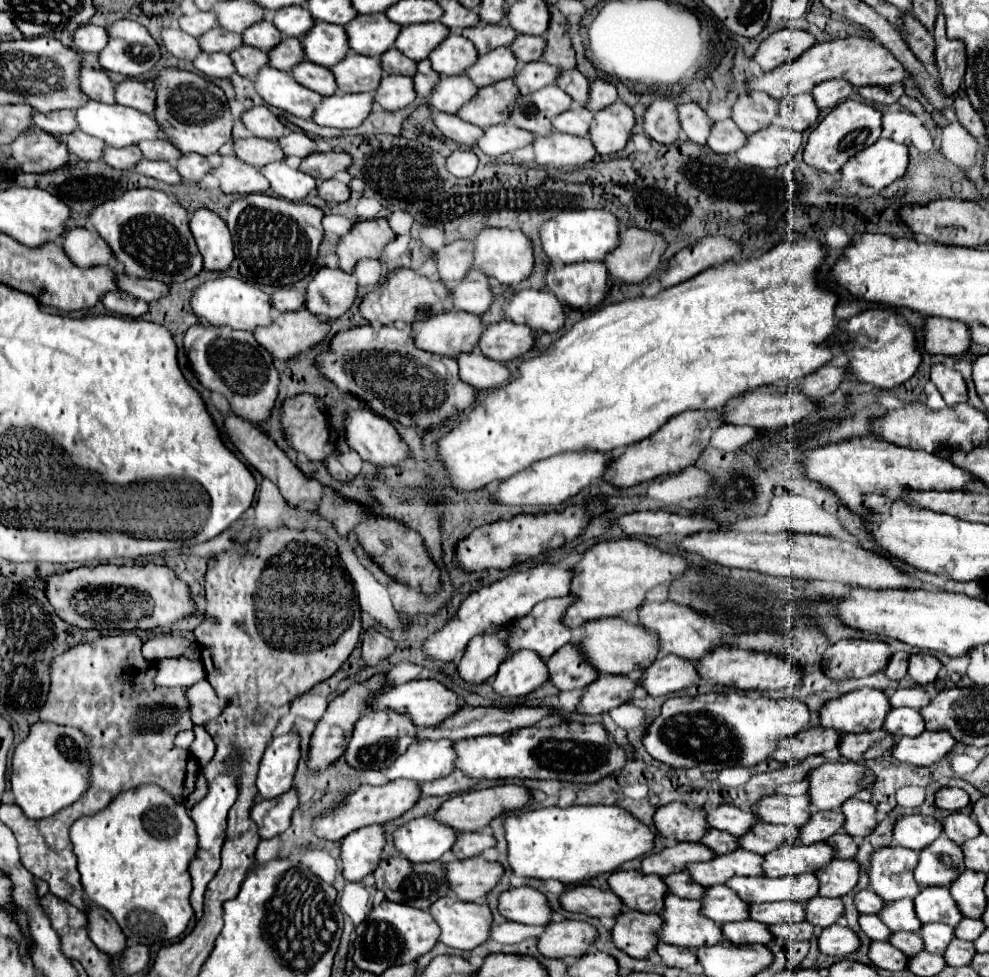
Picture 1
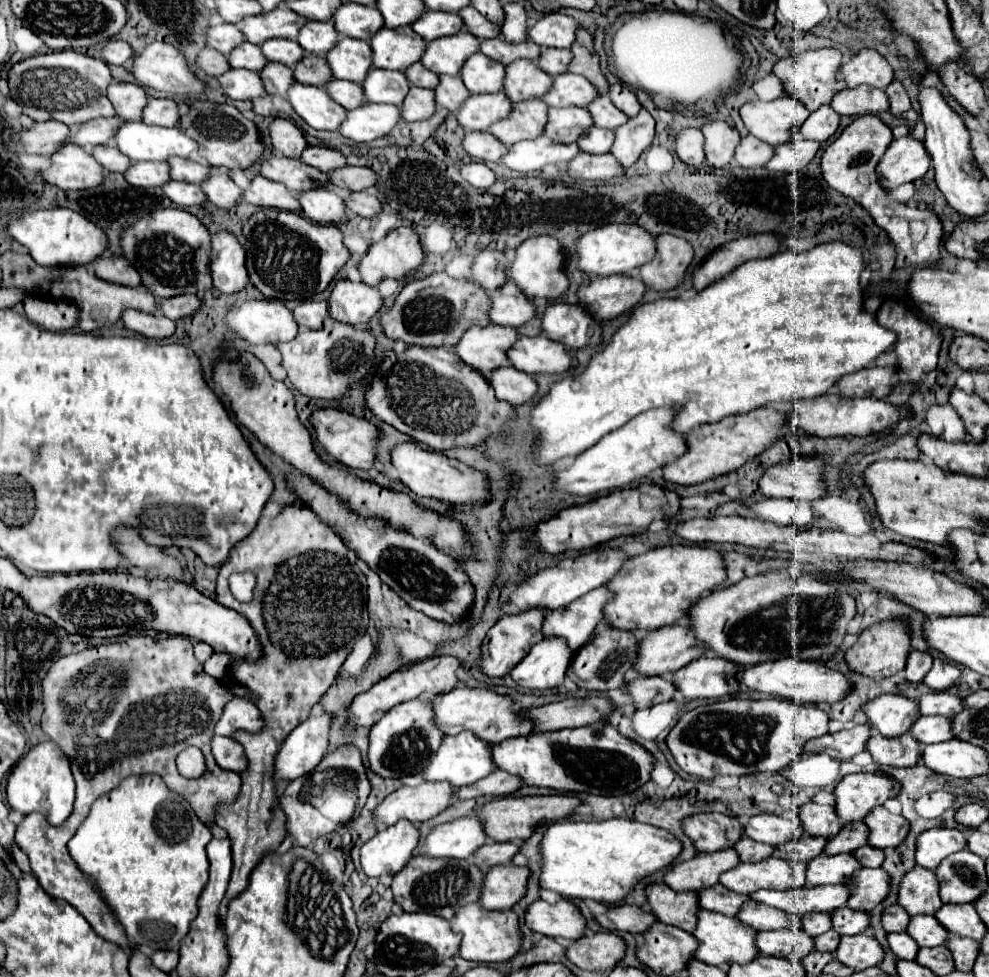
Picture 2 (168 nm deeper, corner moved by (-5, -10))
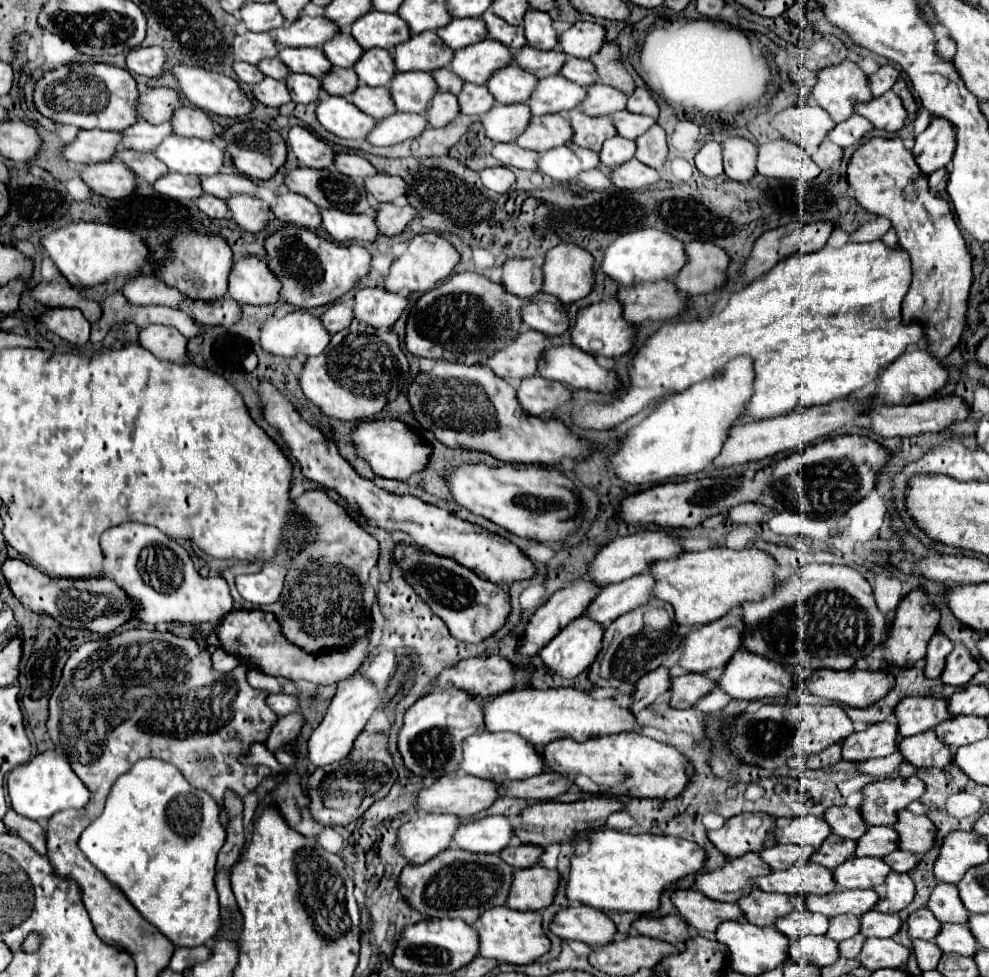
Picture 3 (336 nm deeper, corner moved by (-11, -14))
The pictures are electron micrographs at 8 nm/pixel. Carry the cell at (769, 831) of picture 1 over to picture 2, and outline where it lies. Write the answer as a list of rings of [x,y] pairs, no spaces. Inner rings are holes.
[[[803,836],[799,840],[781,844],[775,848],[773,858],[785,858],[791,862],[809,862],[823,854],[827,838],[817,838],[817,836]]]

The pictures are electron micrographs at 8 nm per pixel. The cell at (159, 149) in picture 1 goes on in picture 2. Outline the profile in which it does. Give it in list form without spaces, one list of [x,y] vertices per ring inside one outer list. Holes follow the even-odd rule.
[[[171,158],[171,178],[173,180],[181,180],[181,182],[189,182],[189,184],[201,184],[205,182],[205,178],[209,178],[209,166],[201,166],[193,160],[185,160],[185,158]]]

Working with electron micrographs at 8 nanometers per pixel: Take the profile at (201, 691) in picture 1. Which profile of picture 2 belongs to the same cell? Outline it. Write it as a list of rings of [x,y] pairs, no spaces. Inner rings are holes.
[[[233,698],[225,706],[223,716],[215,728],[215,732],[221,736],[233,736],[237,730],[261,730],[261,712],[245,698]]]

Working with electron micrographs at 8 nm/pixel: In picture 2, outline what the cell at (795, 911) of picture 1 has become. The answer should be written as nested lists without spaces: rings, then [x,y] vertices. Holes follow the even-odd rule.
[[[813,912],[813,914],[803,916],[803,930],[813,938],[829,932],[831,928],[833,928],[833,922],[831,922],[829,912]]]

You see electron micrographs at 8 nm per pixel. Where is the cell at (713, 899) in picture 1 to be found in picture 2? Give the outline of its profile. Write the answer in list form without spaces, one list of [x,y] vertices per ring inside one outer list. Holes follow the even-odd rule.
[[[747,902],[739,916],[737,916],[743,924],[755,928],[755,930],[781,930],[781,928],[789,928],[789,930],[801,930],[801,916],[797,914],[785,914],[783,910],[777,910],[773,906],[765,906],[759,902]]]

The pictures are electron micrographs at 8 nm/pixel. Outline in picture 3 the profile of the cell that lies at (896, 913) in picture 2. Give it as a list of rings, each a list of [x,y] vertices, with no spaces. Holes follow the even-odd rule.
[[[919,908],[907,918],[907,932],[911,938],[931,940],[939,932],[939,926],[941,922],[935,920],[935,916],[927,908]]]

